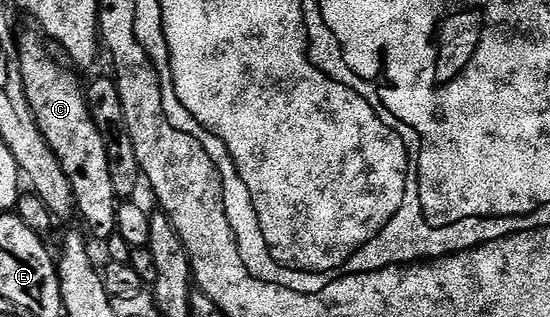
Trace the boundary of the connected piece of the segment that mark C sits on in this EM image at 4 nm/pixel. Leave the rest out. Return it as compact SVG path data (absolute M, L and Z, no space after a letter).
M39 32L19 34L18 48L24 90L46 143L53 149L62 171L69 177L76 196L75 212L78 215L80 212L81 219L88 224L87 232L92 232L100 243L104 243L116 232L118 204L114 183L110 183L110 165L106 163L104 140L94 123L92 111L88 108L85 86L80 86L79 79L71 73L73 70L63 60L60 62L52 58L47 47L49 48L45 38Z

